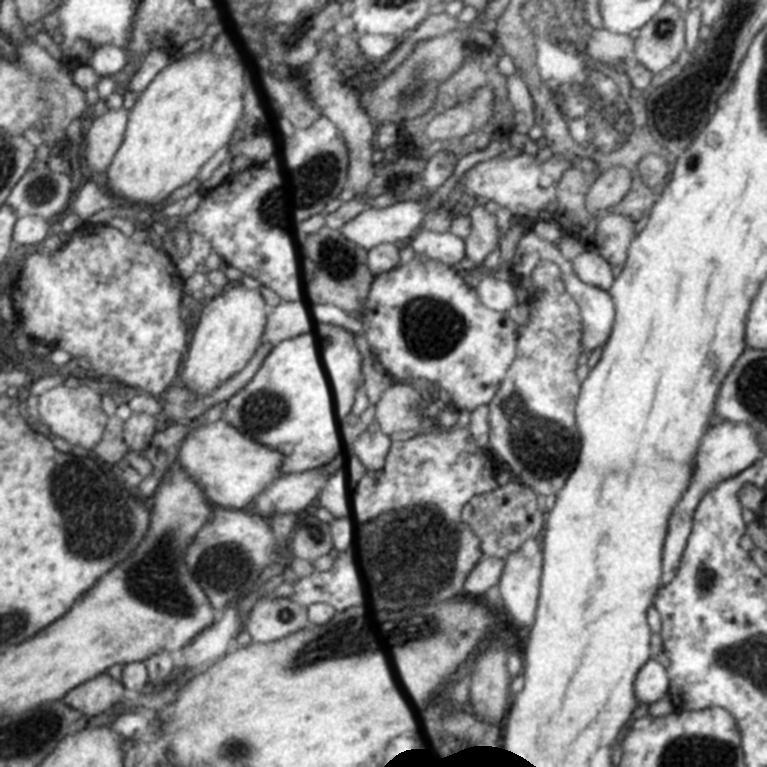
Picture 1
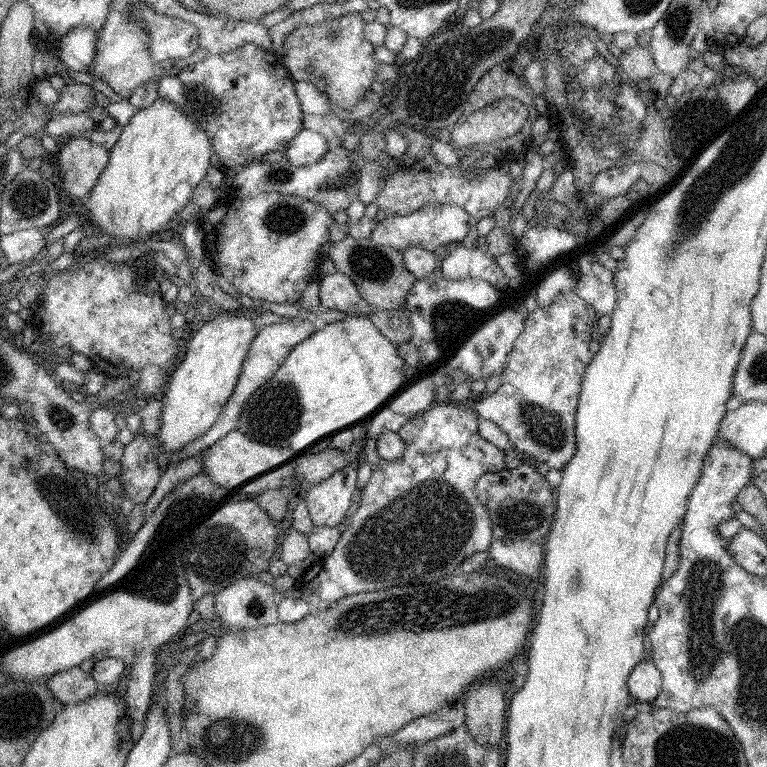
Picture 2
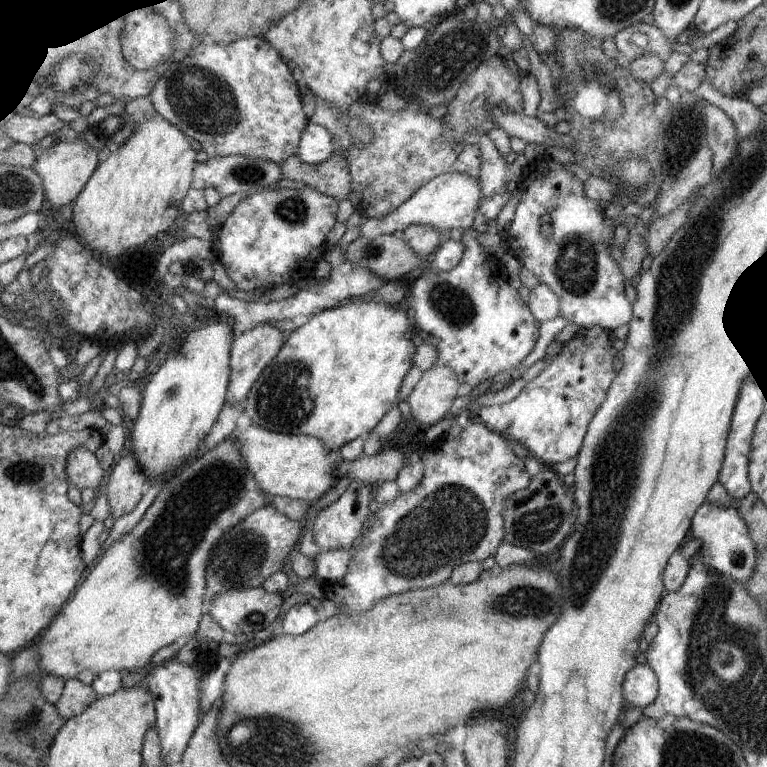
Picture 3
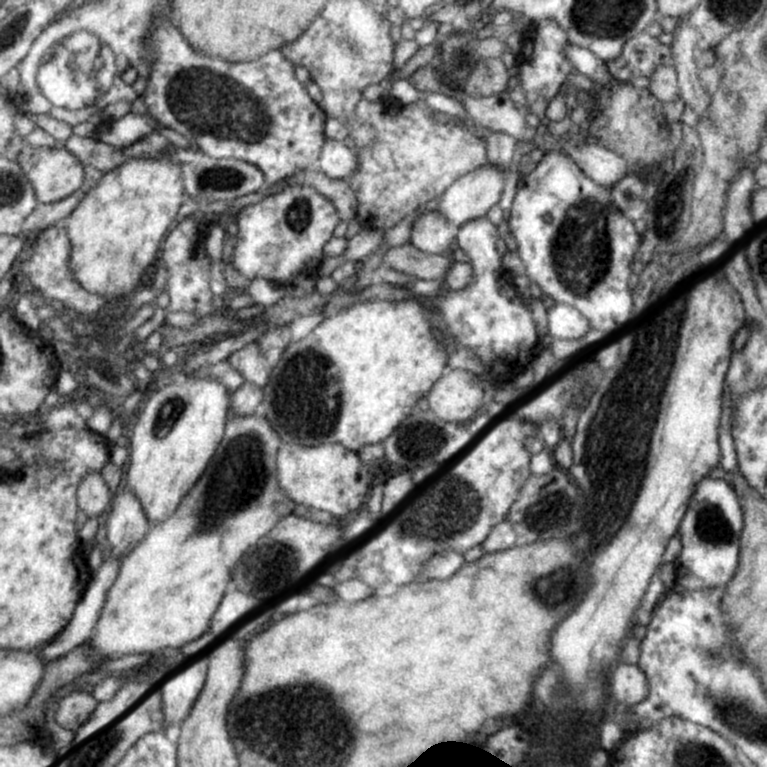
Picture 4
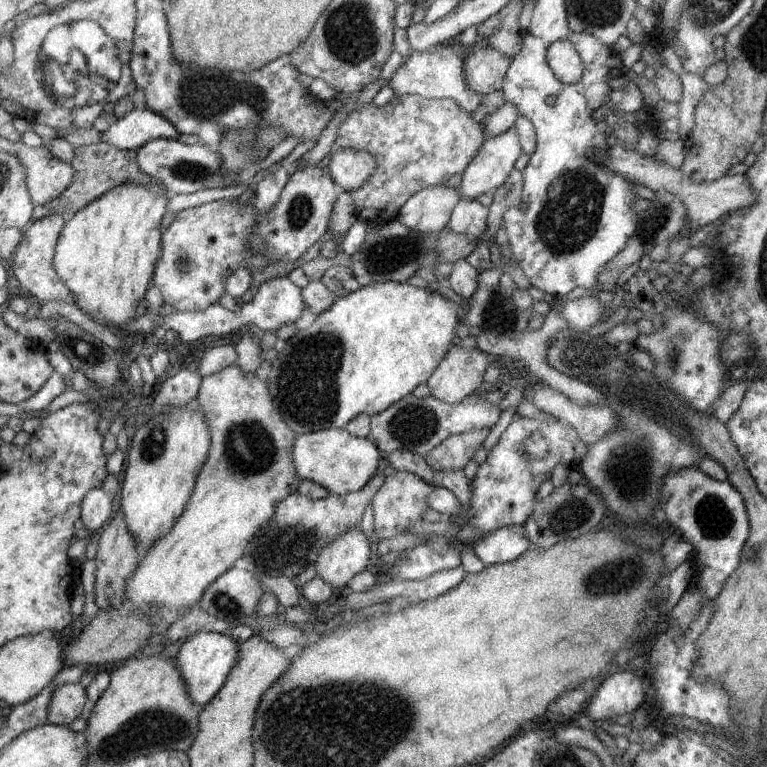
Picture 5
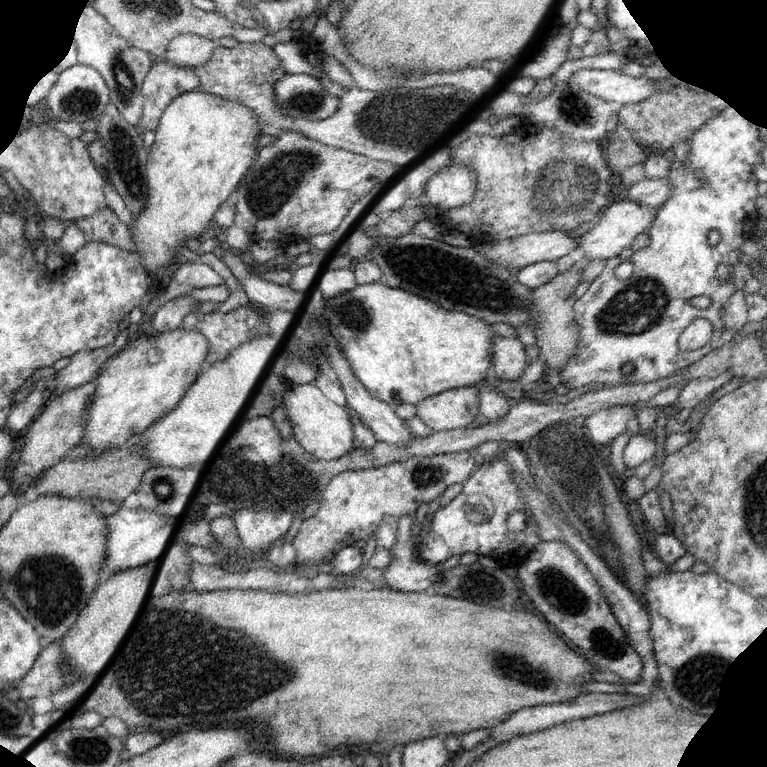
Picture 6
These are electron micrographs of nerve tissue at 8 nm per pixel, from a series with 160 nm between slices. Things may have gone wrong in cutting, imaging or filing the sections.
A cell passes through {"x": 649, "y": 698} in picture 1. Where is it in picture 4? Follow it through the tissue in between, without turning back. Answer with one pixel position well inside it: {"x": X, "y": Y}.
{"x": 630, "y": 685}

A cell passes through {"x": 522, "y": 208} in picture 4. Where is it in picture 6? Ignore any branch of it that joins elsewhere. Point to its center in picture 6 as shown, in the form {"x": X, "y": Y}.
{"x": 632, "y": 329}

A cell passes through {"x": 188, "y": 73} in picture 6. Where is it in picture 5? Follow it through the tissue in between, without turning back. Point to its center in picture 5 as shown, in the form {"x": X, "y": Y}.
{"x": 34, "y": 268}

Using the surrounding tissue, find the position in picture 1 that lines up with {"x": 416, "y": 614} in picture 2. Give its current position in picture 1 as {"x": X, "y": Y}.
{"x": 406, "y": 627}

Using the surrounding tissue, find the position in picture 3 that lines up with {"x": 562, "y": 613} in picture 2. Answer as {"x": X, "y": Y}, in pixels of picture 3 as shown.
{"x": 567, "y": 619}

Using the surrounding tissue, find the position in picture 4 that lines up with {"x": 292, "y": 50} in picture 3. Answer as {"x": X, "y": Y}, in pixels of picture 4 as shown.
{"x": 295, "y": 54}

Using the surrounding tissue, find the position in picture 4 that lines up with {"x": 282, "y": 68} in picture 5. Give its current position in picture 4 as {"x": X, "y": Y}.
{"x": 285, "y": 72}

